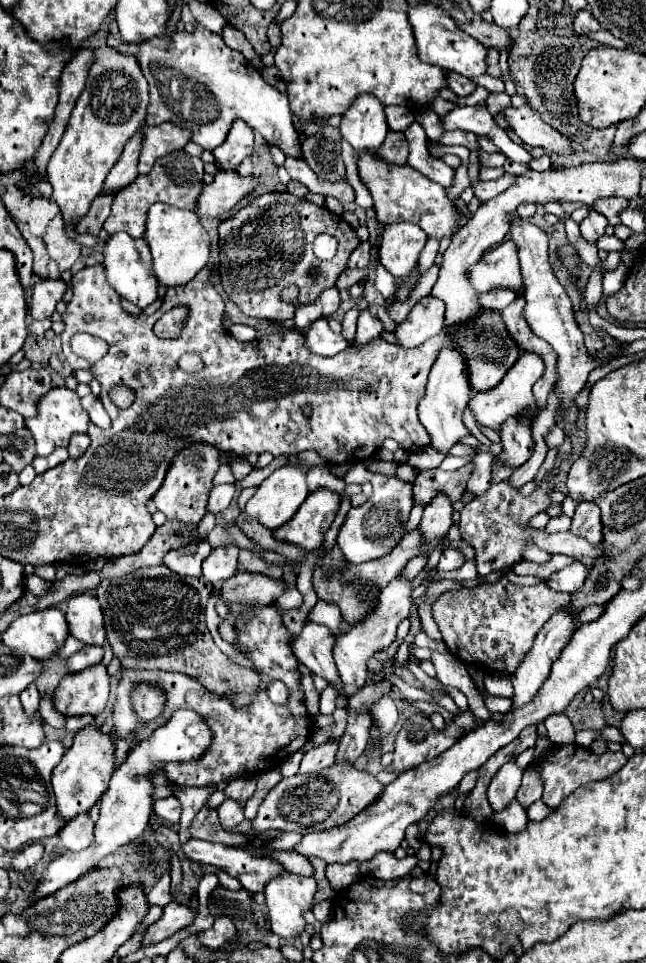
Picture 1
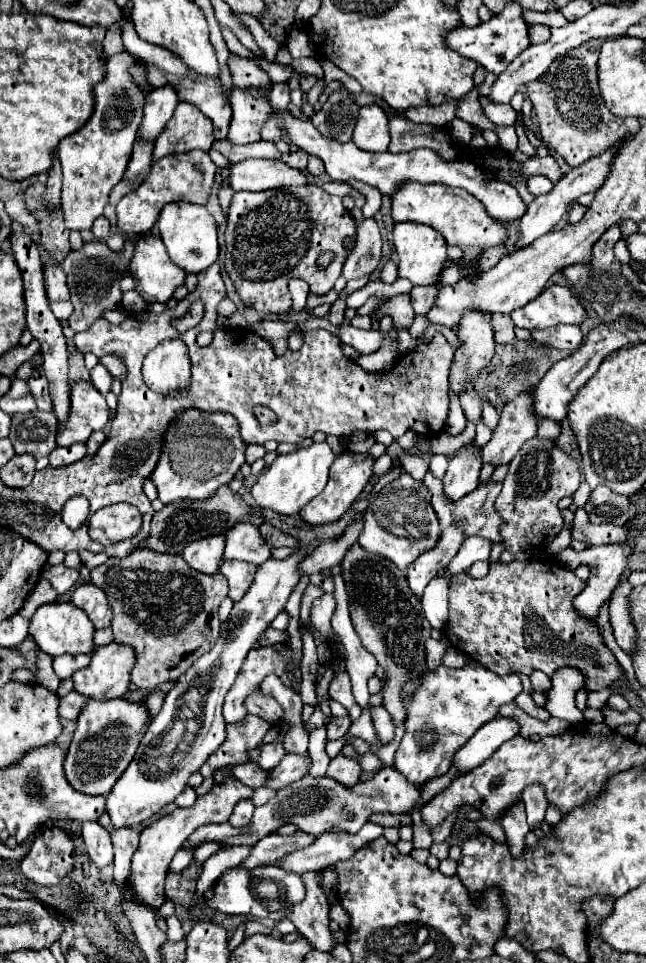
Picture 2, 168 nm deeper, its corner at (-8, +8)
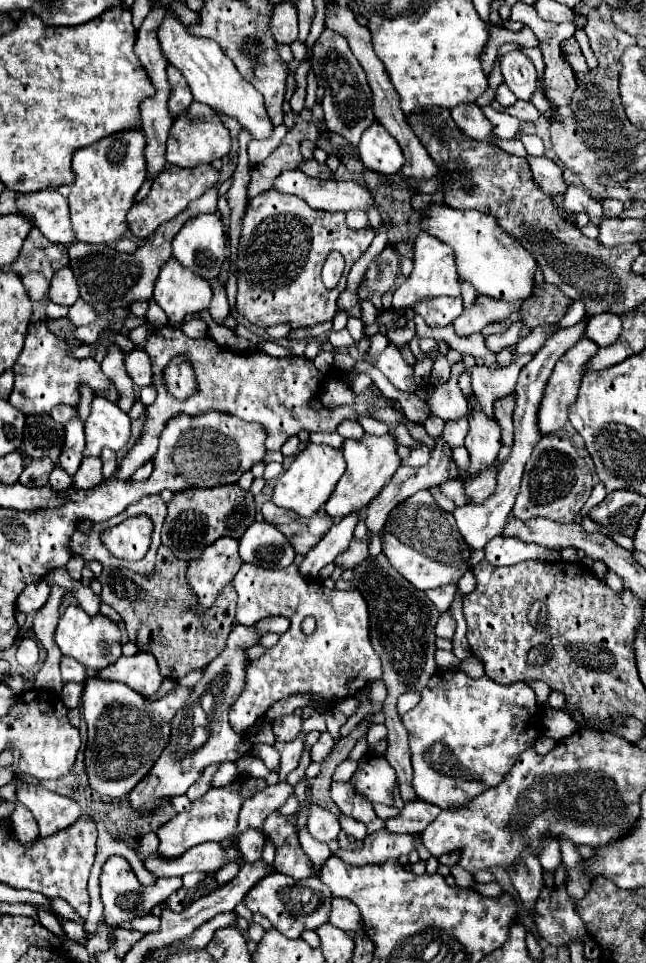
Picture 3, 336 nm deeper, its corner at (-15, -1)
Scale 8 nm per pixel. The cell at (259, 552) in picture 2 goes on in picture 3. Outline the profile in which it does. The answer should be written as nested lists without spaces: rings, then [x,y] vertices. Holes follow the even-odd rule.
[[[255,521],[239,541],[239,555],[245,563],[263,569],[285,569],[295,559],[295,549],[287,535],[273,523]]]

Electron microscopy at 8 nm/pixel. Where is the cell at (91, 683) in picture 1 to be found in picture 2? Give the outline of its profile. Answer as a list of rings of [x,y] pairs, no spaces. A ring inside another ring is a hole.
[[[114,642],[96,648],[92,662],[74,672],[74,692],[94,700],[114,700],[124,696],[130,684],[128,672],[132,668],[132,660],[132,648],[124,648]]]

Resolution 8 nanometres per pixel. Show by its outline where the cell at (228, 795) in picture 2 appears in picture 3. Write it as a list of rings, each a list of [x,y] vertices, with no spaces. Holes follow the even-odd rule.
[[[239,775],[235,783],[227,787],[213,787],[209,789],[201,799],[193,801],[191,811],[175,815],[171,821],[167,821],[163,827],[159,827],[159,855],[163,857],[179,857],[187,849],[205,843],[205,841],[221,841],[223,837],[229,837],[235,833],[235,821],[239,817],[239,809],[247,797],[253,797],[257,791],[263,791],[267,787],[265,779],[255,779],[251,775]]]

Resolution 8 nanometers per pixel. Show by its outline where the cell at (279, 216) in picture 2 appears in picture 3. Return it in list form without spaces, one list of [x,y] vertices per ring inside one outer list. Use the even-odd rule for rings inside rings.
[[[267,191],[255,197],[245,211],[241,241],[239,241],[239,279],[237,279],[237,313],[257,327],[271,327],[289,323],[293,329],[313,327],[317,323],[331,321],[337,313],[337,299],[345,289],[345,277],[351,265],[369,249],[375,233],[373,229],[353,231],[345,225],[345,213],[323,213],[311,209],[297,195],[287,195],[279,191]],[[331,251],[339,251],[345,257],[343,279],[337,289],[327,291],[321,281],[321,269]]]

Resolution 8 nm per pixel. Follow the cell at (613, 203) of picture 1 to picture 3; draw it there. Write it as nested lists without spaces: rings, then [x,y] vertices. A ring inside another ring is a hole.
[[[477,295],[475,305],[469,311],[463,311],[455,321],[453,327],[457,331],[457,335],[471,335],[471,333],[479,333],[485,325],[489,325],[491,321],[503,321],[507,319],[511,313],[519,311],[521,305],[511,305],[505,301],[491,301],[489,297]]]

